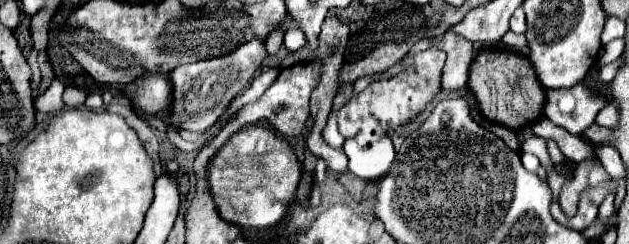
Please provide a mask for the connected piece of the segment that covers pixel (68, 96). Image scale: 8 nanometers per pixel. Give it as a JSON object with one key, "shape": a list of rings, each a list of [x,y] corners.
{"shape":[[[67,87],[65,93],[63,93],[63,103],[67,107],[81,107],[85,103],[85,93],[81,89],[75,89],[75,87]]]}

